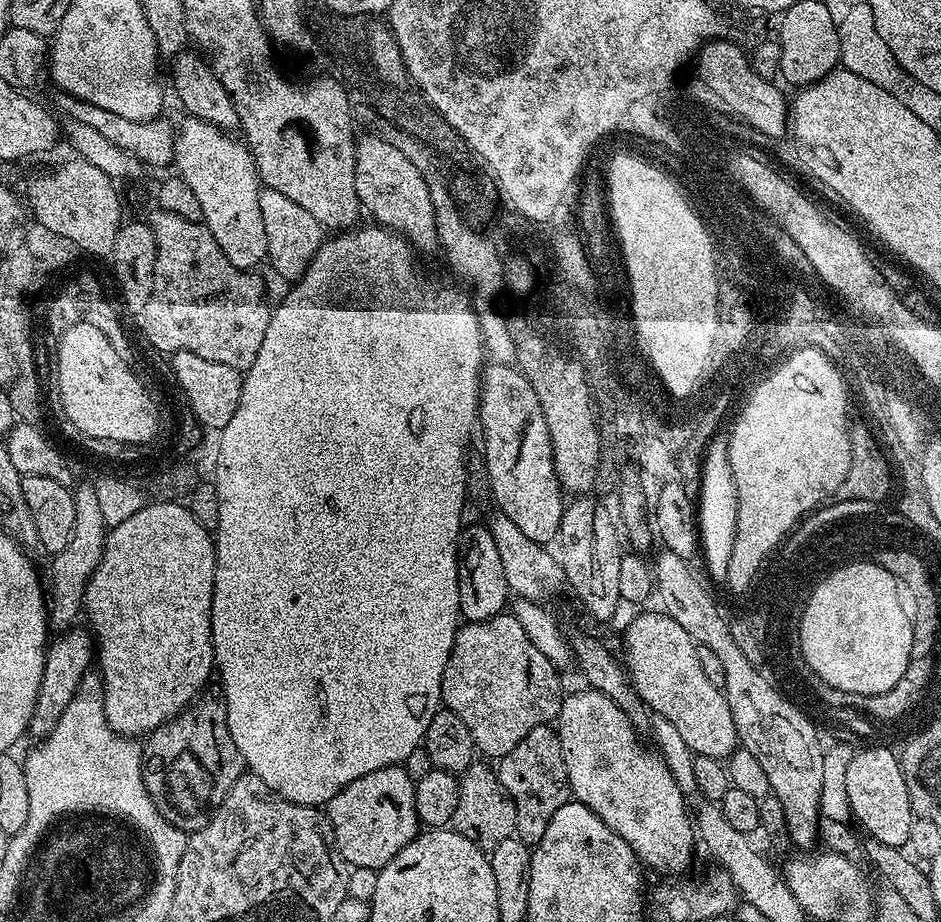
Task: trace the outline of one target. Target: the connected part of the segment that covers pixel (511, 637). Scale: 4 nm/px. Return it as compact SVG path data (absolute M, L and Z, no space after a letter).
M511 614L461 623L442 674L443 707L462 718L470 730L475 751L499 758L510 754L534 726L552 724L559 717L565 693L560 692L561 673L530 642L522 622Z

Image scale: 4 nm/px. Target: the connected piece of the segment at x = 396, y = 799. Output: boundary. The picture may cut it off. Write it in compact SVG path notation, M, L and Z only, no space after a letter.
M391 764L378 770L370 770L370 774L362 774L362 778L354 778L350 786L346 786L328 800L326 815L332 824L336 849L340 851L345 865L377 870L385 868L412 841L422 828L414 806L415 793L416 785L409 778L408 771L402 766Z

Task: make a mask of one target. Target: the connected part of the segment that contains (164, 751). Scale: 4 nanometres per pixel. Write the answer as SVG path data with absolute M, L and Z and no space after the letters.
M219 686L205 687L188 707L183 708L179 714L161 724L159 728L155 728L153 732L147 733L147 740L148 745L145 743L142 748L145 786L161 815L167 818L200 815L203 817L209 809L224 801L230 786L238 782L246 768L242 754L238 746L234 746L234 738L230 734L224 689Z

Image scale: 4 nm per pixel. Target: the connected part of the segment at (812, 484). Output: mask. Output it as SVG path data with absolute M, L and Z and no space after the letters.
M798 347L787 358L780 360L778 365L781 371L768 380L766 387L760 388L750 410L734 420L731 425L732 436L727 437L730 470L738 498L734 554L730 554L726 581L729 593L748 584L752 567L760 564L760 556L765 556L768 548L776 545L776 540L782 539L782 533L790 530L791 524L798 522L800 515L806 514L806 510L811 508L820 508L825 501L839 493L852 461L848 388L836 369L839 367L817 347Z

